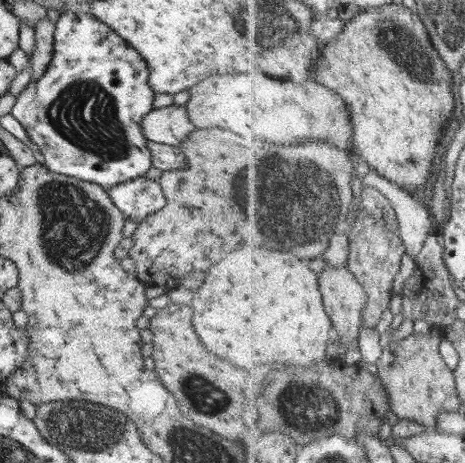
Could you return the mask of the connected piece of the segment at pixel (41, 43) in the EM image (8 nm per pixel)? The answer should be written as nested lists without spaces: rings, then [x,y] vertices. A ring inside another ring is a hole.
[[[46,16],[34,25],[34,50],[29,58],[31,61],[30,82],[41,77],[47,68],[47,63],[51,60],[53,31],[54,24]]]

